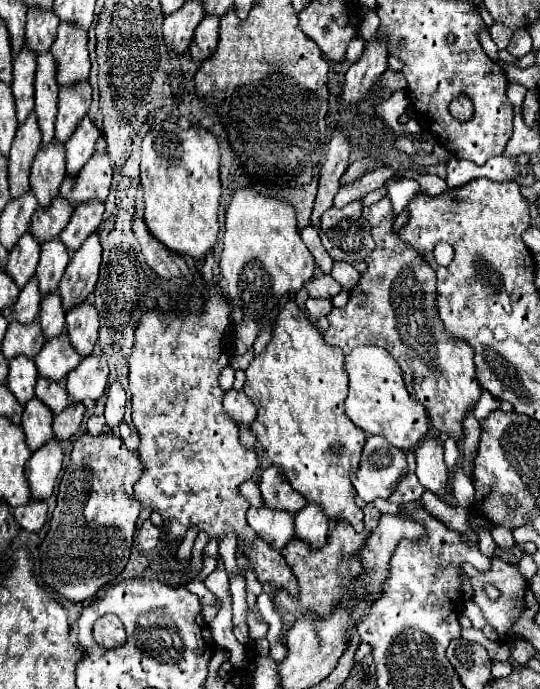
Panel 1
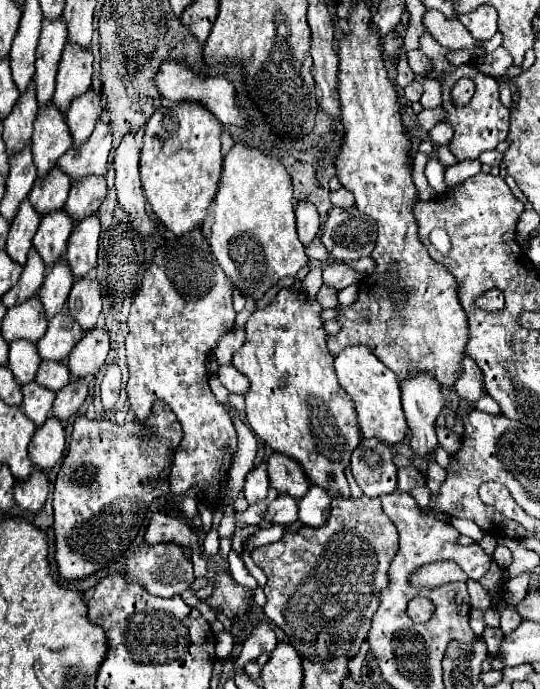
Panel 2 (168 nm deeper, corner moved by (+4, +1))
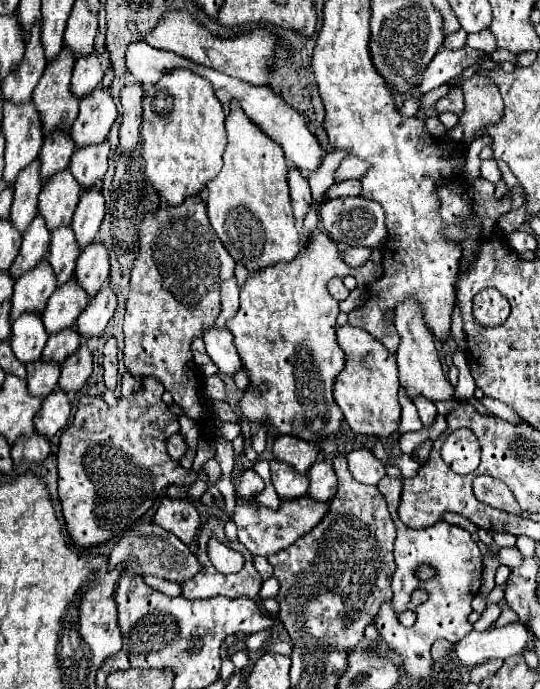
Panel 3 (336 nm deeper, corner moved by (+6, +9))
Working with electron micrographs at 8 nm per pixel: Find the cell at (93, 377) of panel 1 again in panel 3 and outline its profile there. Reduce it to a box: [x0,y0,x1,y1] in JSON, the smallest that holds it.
[76,284,118,338]

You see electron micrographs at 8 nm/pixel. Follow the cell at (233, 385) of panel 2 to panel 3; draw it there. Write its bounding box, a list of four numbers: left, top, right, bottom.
[204,326,242,376]

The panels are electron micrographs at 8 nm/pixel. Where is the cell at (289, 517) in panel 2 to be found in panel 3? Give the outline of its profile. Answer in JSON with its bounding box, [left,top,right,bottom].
[270,460,310,500]

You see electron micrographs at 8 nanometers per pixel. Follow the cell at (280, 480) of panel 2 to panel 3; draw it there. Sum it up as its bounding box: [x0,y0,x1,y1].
[274,434,320,474]

